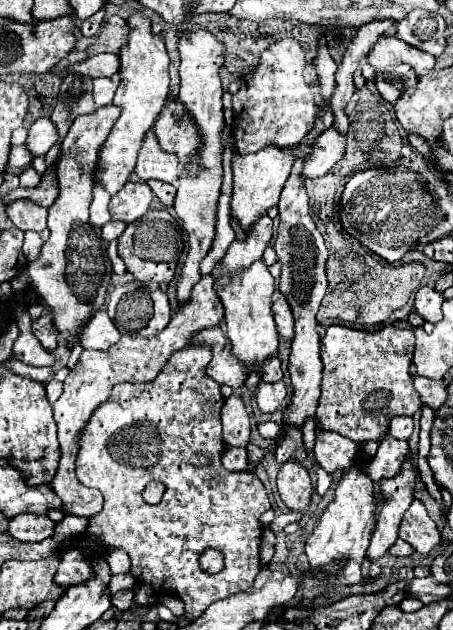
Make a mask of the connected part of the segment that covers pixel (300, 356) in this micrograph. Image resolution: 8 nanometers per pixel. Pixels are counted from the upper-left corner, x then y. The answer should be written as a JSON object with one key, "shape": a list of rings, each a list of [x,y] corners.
{"shape":[[[320,107],[320,113],[316,115],[314,129],[304,137],[302,141],[302,151],[298,157],[298,163],[294,163],[294,169],[282,189],[280,201],[278,201],[278,235],[274,241],[274,251],[278,255],[278,261],[282,265],[280,273],[280,283],[278,289],[286,297],[286,301],[292,307],[294,315],[294,339],[292,339],[292,353],[290,353],[290,377],[292,377],[292,387],[294,395],[286,407],[284,413],[284,423],[296,423],[302,425],[306,417],[316,417],[314,409],[318,405],[320,397],[320,379],[322,379],[322,361],[320,361],[320,333],[318,333],[318,321],[316,313],[320,307],[320,301],[324,299],[326,293],[326,259],[328,259],[328,249],[324,245],[324,237],[316,229],[310,211],[308,211],[308,195],[304,189],[304,183],[300,181],[298,173],[302,169],[300,159],[310,151],[310,143],[316,135],[320,135],[324,129],[332,125],[334,117],[328,107]]]}

